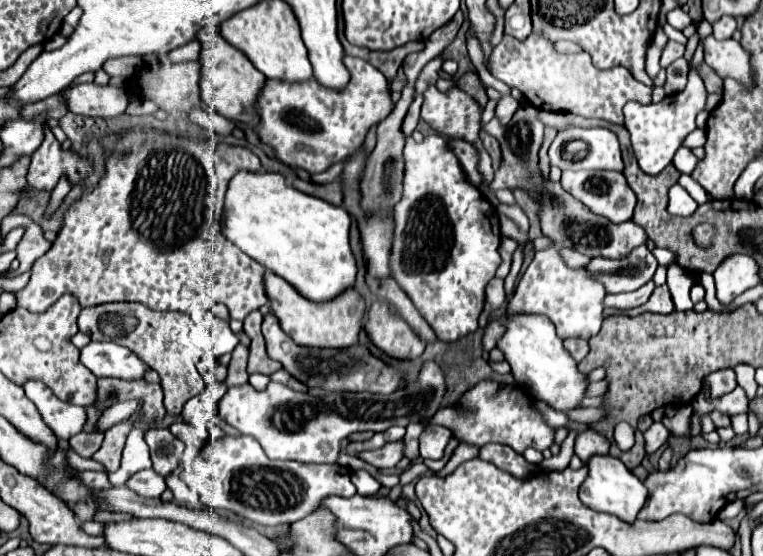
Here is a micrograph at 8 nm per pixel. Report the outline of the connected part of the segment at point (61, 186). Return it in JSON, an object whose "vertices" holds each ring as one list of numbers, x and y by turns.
{"vertices":[[61,178,57,186,52,191,48,206,45,208,46,218,50,218,53,215,53,213,61,205,64,197,69,193,70,190,71,187,67,178]]}

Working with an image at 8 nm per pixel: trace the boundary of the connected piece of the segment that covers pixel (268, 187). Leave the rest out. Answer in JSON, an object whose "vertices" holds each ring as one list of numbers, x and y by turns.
{"vertices":[[239,172,229,182,225,210,221,218,221,230,235,246,239,246,245,254,257,260,261,266,279,274,287,282,291,282,299,294,303,294,311,302,329,302,339,294,355,286,357,278,357,262,349,244,349,226,351,218,343,206,333,206,321,198,307,196,285,182,281,174,247,174]]}

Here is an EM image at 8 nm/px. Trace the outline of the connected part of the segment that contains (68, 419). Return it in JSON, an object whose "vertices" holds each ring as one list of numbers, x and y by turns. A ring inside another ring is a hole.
{"vertices":[[27,382,23,388,25,388,27,398,37,406,45,424,55,432,59,440,69,440,73,434,83,430,87,422,85,408,61,402,41,382]]}

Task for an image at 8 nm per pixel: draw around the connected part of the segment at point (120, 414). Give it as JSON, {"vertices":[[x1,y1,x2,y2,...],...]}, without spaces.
{"vertices":[[136,399,114,403,103,412,103,416,101,416,101,420,99,420,99,430,105,432,105,430,111,428,113,424,121,422,123,418,130,417,139,407,140,401]]}

